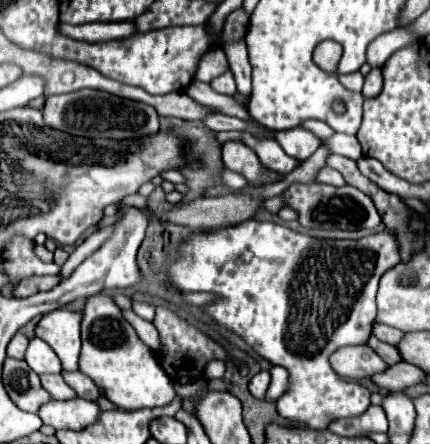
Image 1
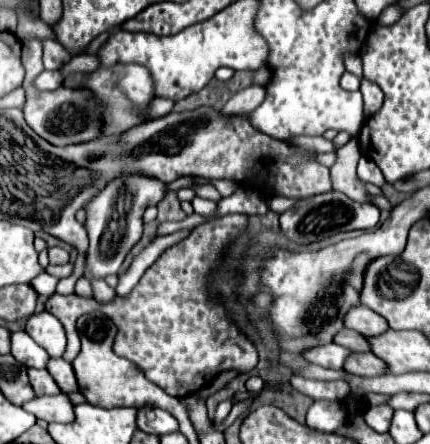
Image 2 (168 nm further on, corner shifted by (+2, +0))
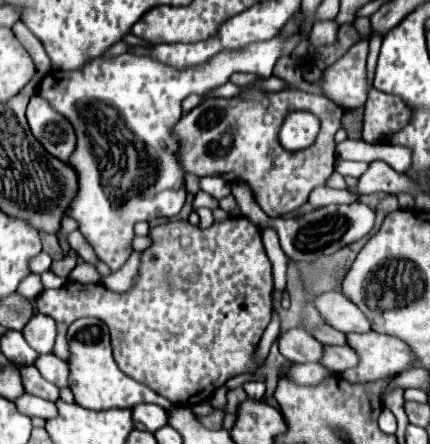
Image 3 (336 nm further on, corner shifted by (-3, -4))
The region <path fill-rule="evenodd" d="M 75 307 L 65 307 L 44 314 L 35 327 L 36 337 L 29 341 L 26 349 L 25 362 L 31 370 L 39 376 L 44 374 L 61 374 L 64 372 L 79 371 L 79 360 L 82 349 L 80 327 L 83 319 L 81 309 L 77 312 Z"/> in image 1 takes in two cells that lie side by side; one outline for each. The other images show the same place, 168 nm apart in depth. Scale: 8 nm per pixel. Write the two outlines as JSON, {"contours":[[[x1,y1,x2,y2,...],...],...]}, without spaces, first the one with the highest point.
{"contours":[[[65,307,44,314,34,331,37,338,53,348,64,372,79,371,83,313,81,309,71,310,74,308]],[[37,337,29,341,29,347,25,353,25,362,39,376,61,374,62,371,61,362,53,348]]]}

